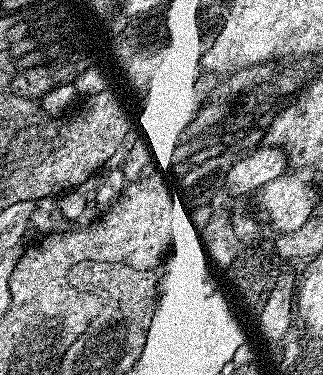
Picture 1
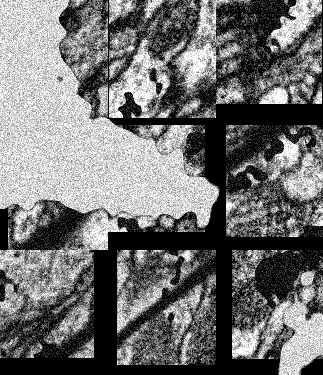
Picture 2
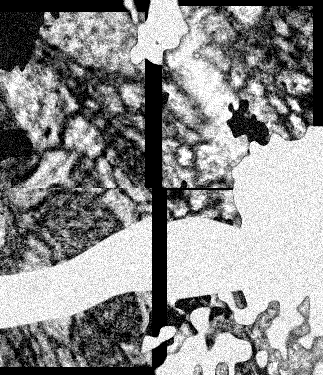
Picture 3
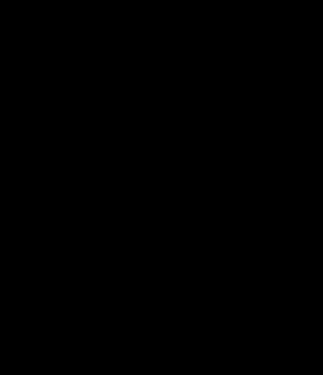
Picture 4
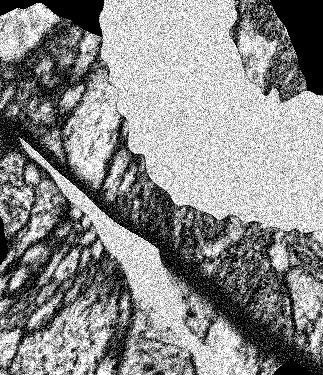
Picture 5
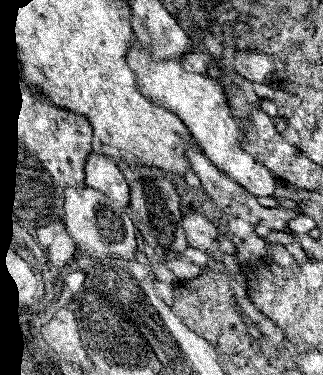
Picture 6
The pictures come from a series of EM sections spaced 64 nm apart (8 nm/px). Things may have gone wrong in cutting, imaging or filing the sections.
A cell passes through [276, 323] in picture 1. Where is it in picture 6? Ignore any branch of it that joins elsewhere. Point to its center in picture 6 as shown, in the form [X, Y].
[60, 331]

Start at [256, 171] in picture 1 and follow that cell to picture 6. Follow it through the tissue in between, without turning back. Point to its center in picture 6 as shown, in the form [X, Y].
[99, 174]

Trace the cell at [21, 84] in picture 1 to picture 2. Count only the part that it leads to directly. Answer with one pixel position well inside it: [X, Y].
[233, 91]

